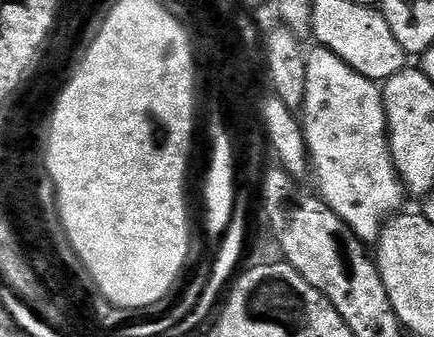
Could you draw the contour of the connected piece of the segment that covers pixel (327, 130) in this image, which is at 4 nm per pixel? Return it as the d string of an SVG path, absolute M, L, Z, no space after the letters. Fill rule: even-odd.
M315 47L307 53L305 67L305 95L301 110L301 124L310 168L319 184L318 196L342 219L364 243L375 243L379 231L388 217L404 208L405 190L403 180L395 170L391 158L391 145L387 141L387 112L383 106L383 95L376 82L363 77L349 67L333 51Z

